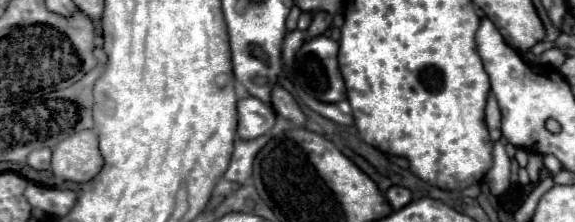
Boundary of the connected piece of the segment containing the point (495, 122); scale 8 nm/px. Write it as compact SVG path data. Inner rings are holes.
M493 93L489 95L487 109L485 109L485 121L489 125L489 133L493 141L501 139L501 111L497 107L497 99L493 99Z

